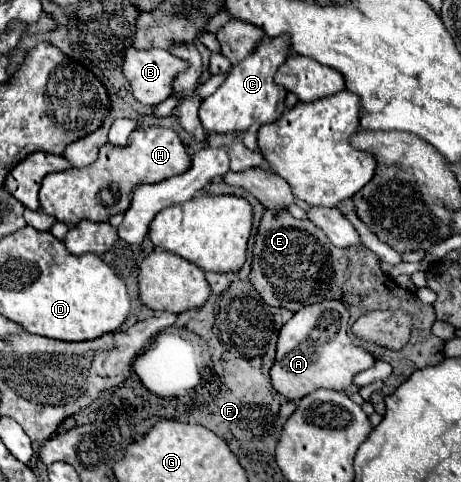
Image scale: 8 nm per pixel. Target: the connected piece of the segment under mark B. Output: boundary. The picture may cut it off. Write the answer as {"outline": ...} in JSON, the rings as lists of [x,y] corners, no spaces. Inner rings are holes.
{"outline":[[[126,49],[124,75],[142,105],[158,105],[172,95],[174,79],[186,71],[186,61],[164,49]]]}

